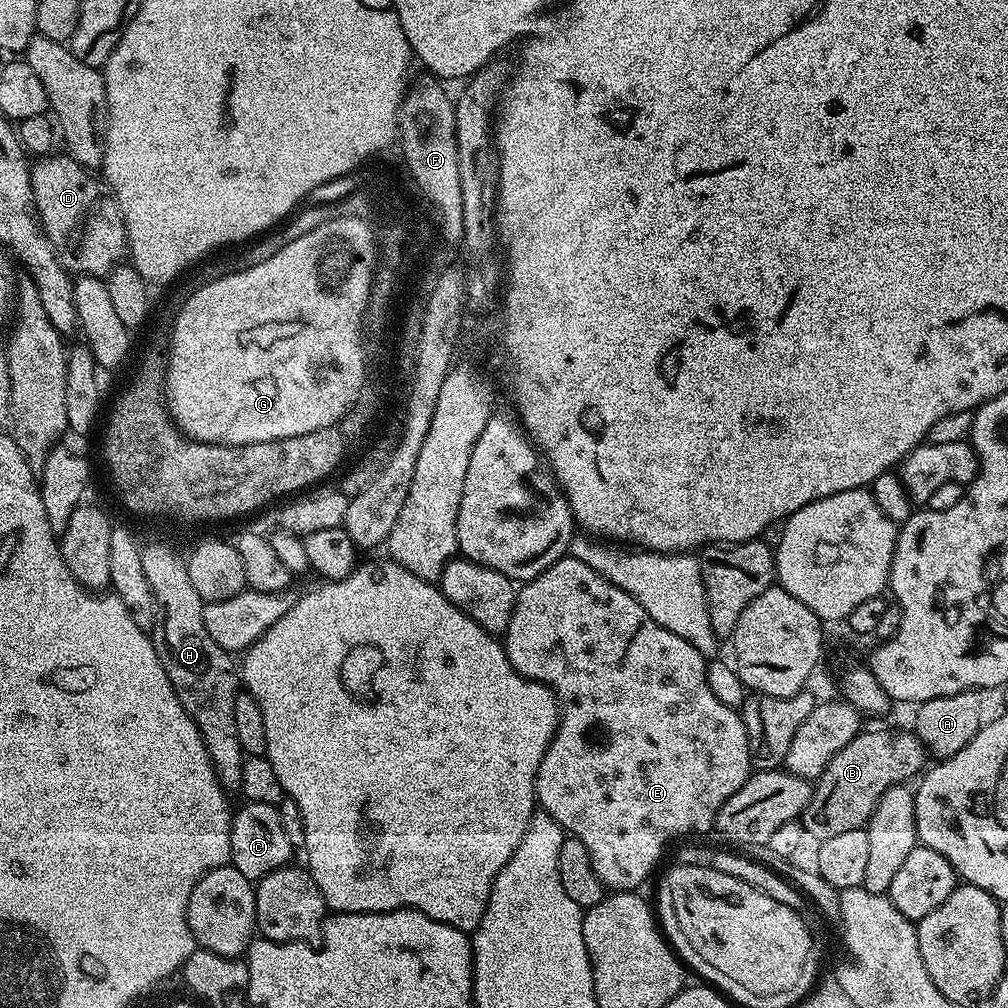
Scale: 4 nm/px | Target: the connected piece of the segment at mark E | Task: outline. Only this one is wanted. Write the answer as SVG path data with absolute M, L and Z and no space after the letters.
M565 554L554 561L542 574L527 581L516 593L514 614L510 618L510 626L503 641L508 660L520 676L525 676L537 684L546 684L556 695L558 705L558 723L556 735L544 751L540 765L536 770L536 800L543 811L549 812L564 827L565 833L577 836L588 847L590 862L594 866L594 874L598 874L600 883L612 892L630 892L639 889L639 884L648 880L648 875L656 868L656 863L664 856L671 840L679 836L688 836L691 832L712 832L718 810L725 800L729 800L735 792L748 780L754 768L754 757L748 749L746 726L742 722L739 711L714 698L714 690L706 682L705 653L699 652L686 638L678 638L678 634L670 634L626 590L614 586L600 572L594 571L589 564L576 559L575 555Z

